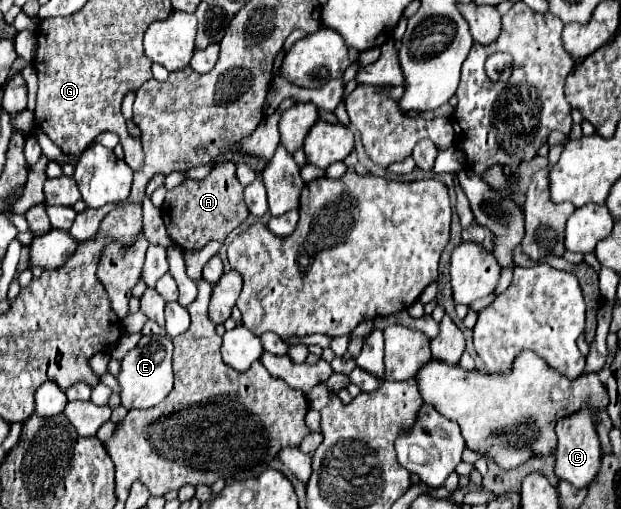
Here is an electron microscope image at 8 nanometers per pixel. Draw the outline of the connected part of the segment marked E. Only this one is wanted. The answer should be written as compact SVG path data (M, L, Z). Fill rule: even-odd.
M143 335L141 341L121 359L117 383L121 387L121 405L125 409L149 409L161 403L173 389L173 341L169 335Z

